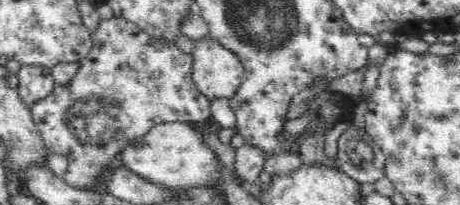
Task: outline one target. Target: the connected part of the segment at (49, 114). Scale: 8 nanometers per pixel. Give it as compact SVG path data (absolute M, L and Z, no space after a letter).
M113 16L110 19L100 18L97 30L92 33L92 46L87 53L86 57L79 61L77 69L75 69L75 75L71 78L71 81L65 83L65 85L55 86L55 89L51 92L51 95L47 95L43 99L36 101L33 105L29 106L31 117L37 124L39 131L41 131L45 145L50 153L55 155L63 155L67 157L68 168L66 174L63 177L64 180L73 187L87 189L104 189L104 183L108 181L108 175L111 170L114 170L118 166L121 166L120 155L124 153L126 147L131 141L140 140L154 125L161 123L167 123L171 121L187 121L196 122L208 120L212 113L210 110L211 100L205 97L194 82L192 74L194 57L192 54L187 54L177 48L173 44L163 44L160 41L163 39L155 39L147 35L141 29L138 29L131 21L123 17Z

